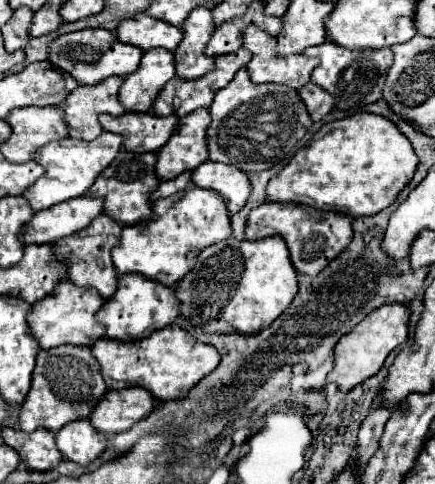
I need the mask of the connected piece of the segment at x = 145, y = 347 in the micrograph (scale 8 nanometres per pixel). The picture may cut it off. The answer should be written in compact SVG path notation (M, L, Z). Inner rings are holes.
M176 325L154 331L150 337L144 337L136 343L120 343L106 337L98 339L92 353L100 363L100 373L104 375L104 383L108 383L108 389L144 387L160 401L182 399L202 377L212 373L220 363L216 347L194 341L188 331Z

